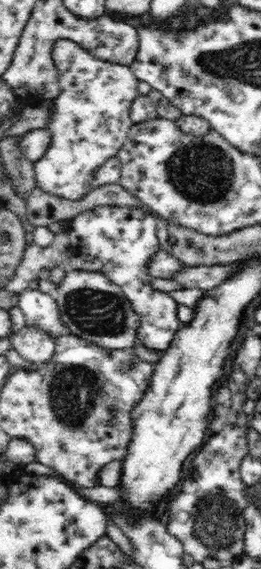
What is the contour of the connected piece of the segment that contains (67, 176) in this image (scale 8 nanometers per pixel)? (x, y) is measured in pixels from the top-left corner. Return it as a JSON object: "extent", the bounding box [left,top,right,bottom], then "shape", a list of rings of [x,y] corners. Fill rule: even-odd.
{"extent":[34,38,139,200],"shape":[[[68,38],[55,41],[52,48],[53,63],[57,69],[58,94],[51,102],[51,118],[45,125],[49,133],[49,146],[44,155],[34,162],[37,186],[44,192],[62,199],[79,200],[88,195],[94,175],[102,164],[117,155],[122,147],[128,130],[134,124],[129,116],[129,106],[139,94],[138,82],[131,66],[112,62],[92,54],[79,42]]]}

